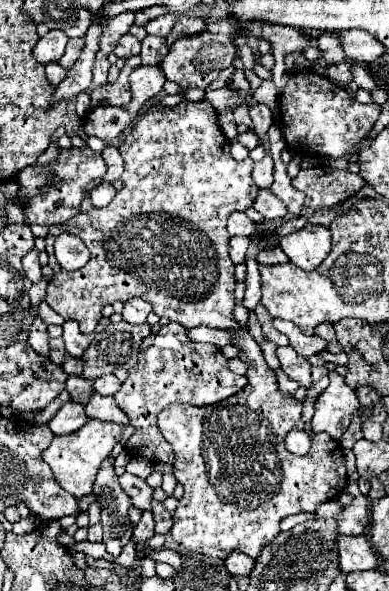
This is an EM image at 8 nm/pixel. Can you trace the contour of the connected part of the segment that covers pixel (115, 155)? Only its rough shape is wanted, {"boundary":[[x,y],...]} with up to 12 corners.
{"boundary":[[113,145],[101,151],[107,173],[103,181],[119,179],[125,167],[123,157]]}

